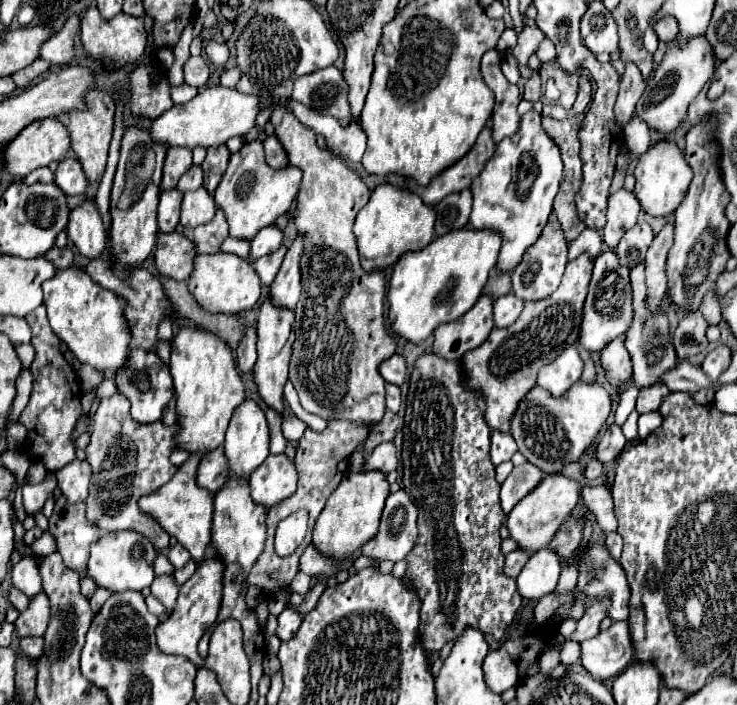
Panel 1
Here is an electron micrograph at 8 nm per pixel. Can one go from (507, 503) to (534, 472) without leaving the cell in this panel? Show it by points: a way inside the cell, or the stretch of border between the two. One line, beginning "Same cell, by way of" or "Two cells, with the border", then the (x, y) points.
Same cell, by way of (523, 488)

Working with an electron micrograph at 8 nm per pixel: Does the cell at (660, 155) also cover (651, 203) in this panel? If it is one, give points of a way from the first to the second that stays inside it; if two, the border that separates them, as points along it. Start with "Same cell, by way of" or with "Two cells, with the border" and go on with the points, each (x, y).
Same cell, by way of (660, 187)

